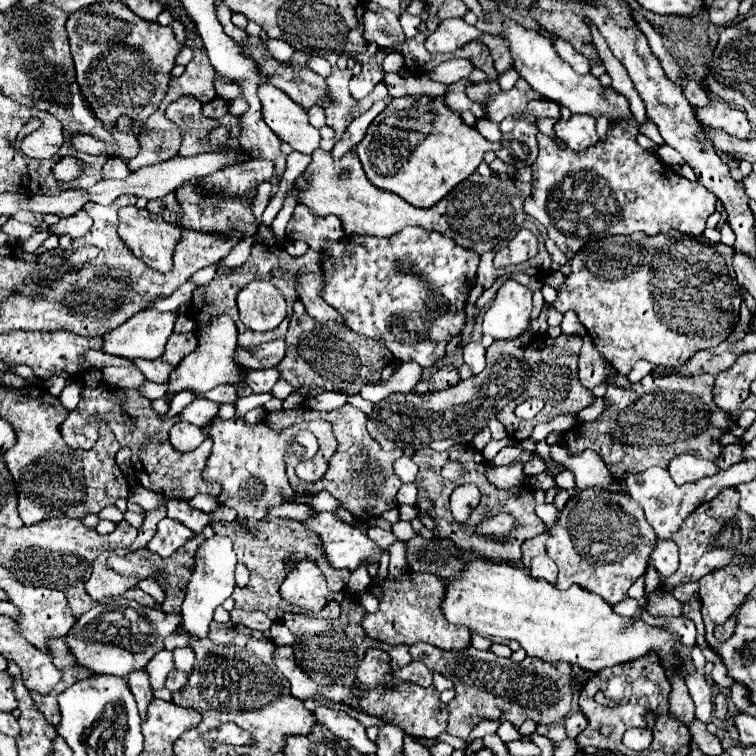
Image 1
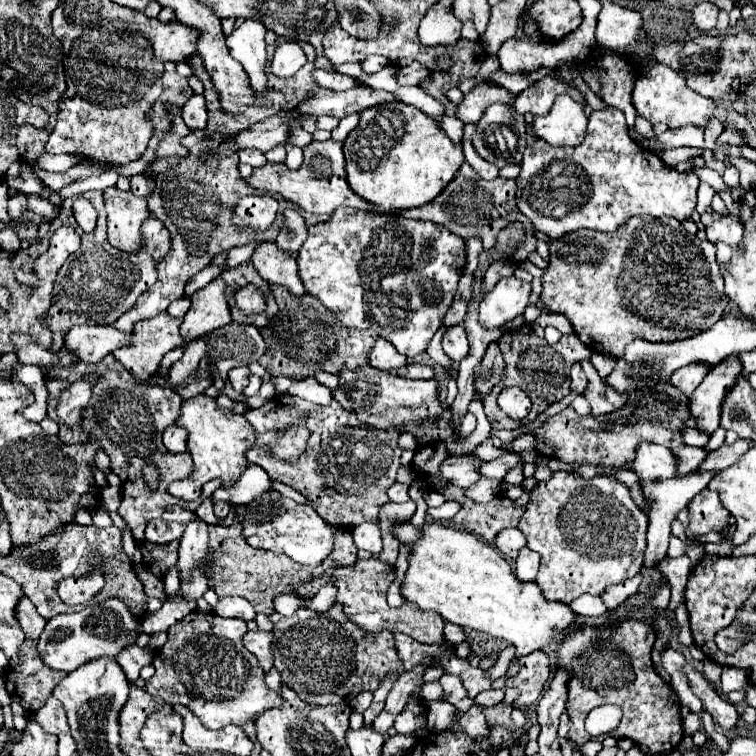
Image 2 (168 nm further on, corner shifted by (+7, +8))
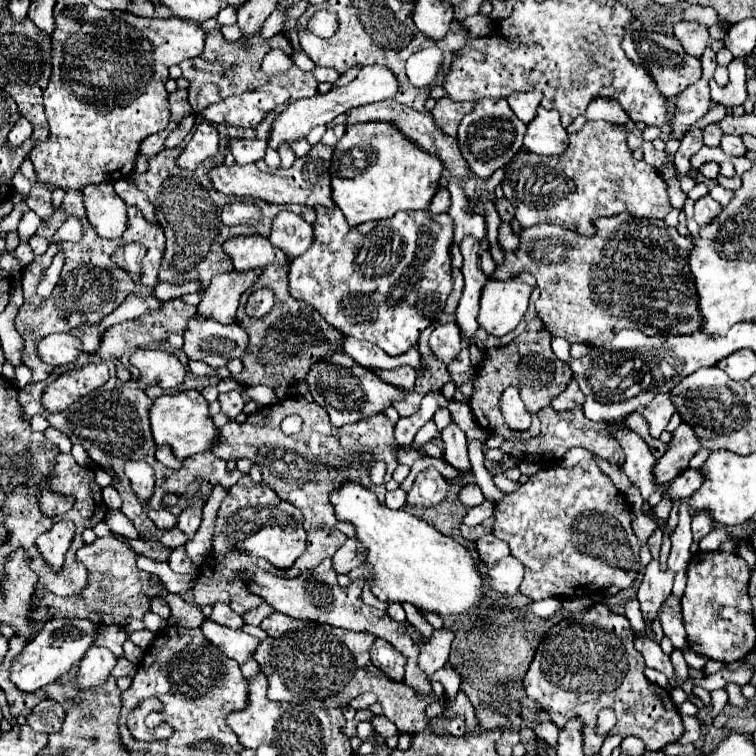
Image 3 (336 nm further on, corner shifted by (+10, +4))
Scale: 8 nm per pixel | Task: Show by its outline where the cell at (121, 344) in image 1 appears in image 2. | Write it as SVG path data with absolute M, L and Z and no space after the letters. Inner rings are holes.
M75 325L65 337L65 347L85 363L97 363L123 345L133 345L133 335L113 325Z

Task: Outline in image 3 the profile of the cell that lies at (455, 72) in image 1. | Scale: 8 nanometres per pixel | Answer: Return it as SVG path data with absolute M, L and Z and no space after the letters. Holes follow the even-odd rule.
M378 65L376 67L366 67L346 87L332 89L332 91L324 93L324 95L314 95L314 97L308 97L308 99L302 99L302 101L288 103L284 107L284 111L280 113L280 117L276 119L276 123L274 123L272 135L268 139L268 145L274 147L274 149L278 149L278 145L282 141L292 143L294 139L306 137L316 125L326 125L334 117L338 117L340 113L346 113L348 109L354 109L354 107L360 107L360 105L368 105L368 103L374 103L374 101L382 101L382 99L390 99L392 93L396 93L396 87L398 87L396 77L388 69L382 69Z

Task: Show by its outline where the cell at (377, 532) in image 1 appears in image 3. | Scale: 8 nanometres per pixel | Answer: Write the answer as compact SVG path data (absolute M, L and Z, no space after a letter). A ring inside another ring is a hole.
M346 539L346 543L334 553L332 557L332 569L336 573L344 573L348 575L352 569L356 569L362 561L358 561L358 553L356 553L356 545L354 539Z

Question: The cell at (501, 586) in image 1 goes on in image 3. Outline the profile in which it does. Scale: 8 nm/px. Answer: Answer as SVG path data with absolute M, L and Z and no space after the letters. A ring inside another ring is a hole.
M344 481L340 489L330 493L336 521L354 525L358 553L366 553L364 563L370 567L370 591L380 601L412 603L422 611L432 611L442 617L470 615L484 609L482 587L484 579L476 571L472 555L454 539L440 535L426 521L418 521L404 509L388 509L376 499L372 489L356 481Z

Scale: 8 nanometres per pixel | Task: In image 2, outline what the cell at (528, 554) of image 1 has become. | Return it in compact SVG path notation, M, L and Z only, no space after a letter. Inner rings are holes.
M503 529L497 537L495 537L495 545L497 549L507 557L507 559L517 559L519 551L527 545L527 539L523 535L521 529Z

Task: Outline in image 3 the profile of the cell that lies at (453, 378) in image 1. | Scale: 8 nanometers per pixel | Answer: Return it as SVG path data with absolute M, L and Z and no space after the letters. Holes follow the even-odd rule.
M398 367L398 369L372 369L382 381L398 387L398 389L404 389L404 391L410 391L414 387L414 381L416 381L416 371L412 367Z

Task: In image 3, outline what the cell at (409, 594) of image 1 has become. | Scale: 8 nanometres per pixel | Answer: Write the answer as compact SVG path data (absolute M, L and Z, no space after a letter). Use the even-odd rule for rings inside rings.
M324 559L318 567L302 571L298 577L294 579L284 579L278 575L272 575L268 571L256 569L252 573L252 577L244 579L246 589L258 597L262 597L274 611L284 613L292 619L302 619L302 621L314 621L314 623L324 623L324 625L332 625L332 627L342 627L348 631L366 631L370 635L374 635L376 639L384 639L390 645L394 645L394 649L398 649L408 661L405 666L405 682L412 684L412 687L420 696L426 696L433 693L431 684L427 676L418 668L418 647L414 645L414 641L410 639L410 633L414 631L412 625L408 621L398 623L394 619L388 617L388 613L368 607L362 603L362 579L352 581L346 589L338 585L336 581L336 573L330 565L330 559Z

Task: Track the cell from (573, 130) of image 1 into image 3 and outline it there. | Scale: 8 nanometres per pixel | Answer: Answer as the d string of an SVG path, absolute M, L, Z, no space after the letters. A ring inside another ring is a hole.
M538 107L536 117L528 123L524 133L524 147L536 155L562 155L566 141L568 133L560 125L558 113Z

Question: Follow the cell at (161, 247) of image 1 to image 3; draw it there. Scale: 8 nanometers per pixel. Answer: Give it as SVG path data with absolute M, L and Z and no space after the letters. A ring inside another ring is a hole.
M112 183L84 185L82 195L94 231L106 239L120 239L126 231L126 203L114 193Z

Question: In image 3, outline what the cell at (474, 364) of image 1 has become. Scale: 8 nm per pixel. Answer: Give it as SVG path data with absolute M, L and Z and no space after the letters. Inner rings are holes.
M456 323L440 325L430 335L430 349L440 361L452 363L460 353L460 329Z

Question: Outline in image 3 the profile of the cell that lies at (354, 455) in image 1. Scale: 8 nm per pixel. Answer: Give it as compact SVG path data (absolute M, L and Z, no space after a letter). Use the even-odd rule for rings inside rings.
M292 395L282 399L272 407L266 407L266 413L256 413L246 419L246 423L228 421L224 427L218 429L218 443L210 449L216 457L222 459L240 459L246 457L256 463L262 471L262 481L270 485L282 499L296 505L304 515L304 529L310 527L338 527L346 537L354 535L350 525L342 525L334 521L334 509L330 509L330 493L342 485L340 481L358 481L368 489L376 489L380 501L384 501L384 489L376 487L368 479L368 463L370 461L384 461L388 465L386 481L392 479L392 471L396 469L394 457L394 425L388 421L386 415L378 413L374 417L362 419L358 423L346 427L330 425L328 413L318 403L308 403L302 395ZM288 415L302 417L302 429L296 435L286 435L280 429L280 423Z

